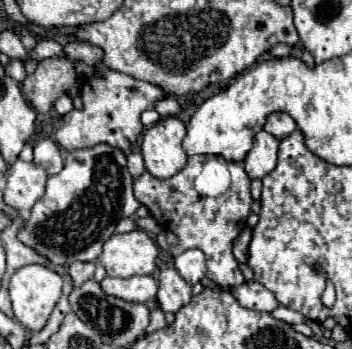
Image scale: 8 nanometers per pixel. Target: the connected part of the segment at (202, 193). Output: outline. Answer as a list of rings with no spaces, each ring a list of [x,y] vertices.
[[[189,156],[185,168],[171,178],[157,180],[149,172],[143,172],[135,180],[135,196],[149,208],[161,228],[177,234],[181,244],[173,248],[175,252],[199,248],[207,258],[207,278],[211,282],[219,286],[241,286],[245,278],[237,268],[231,248],[251,212],[249,182],[241,162],[227,162],[221,156]]]

